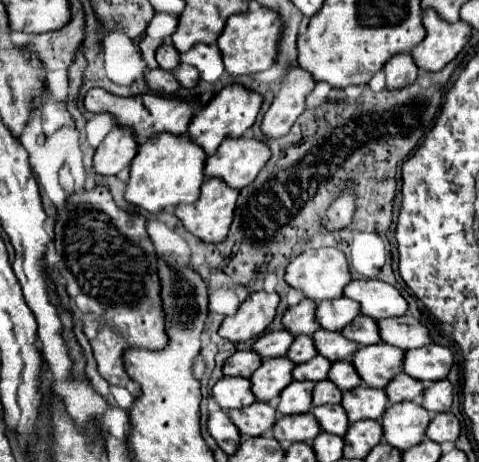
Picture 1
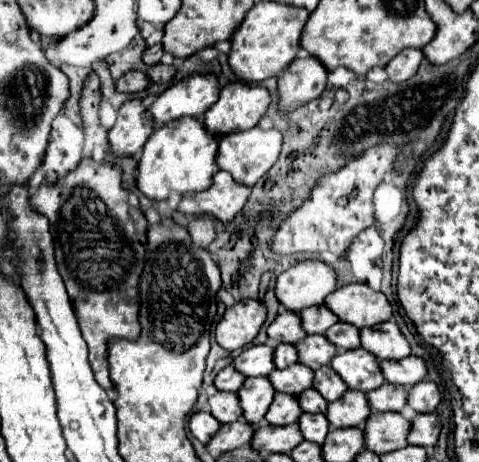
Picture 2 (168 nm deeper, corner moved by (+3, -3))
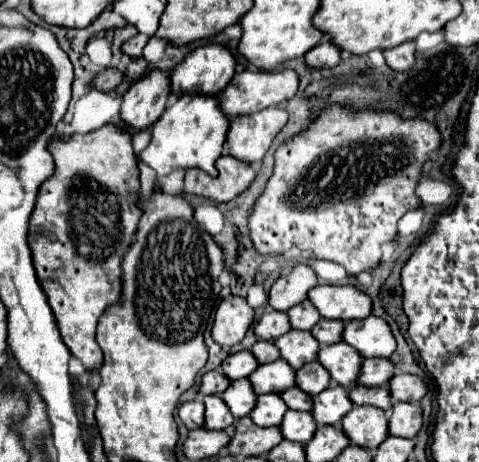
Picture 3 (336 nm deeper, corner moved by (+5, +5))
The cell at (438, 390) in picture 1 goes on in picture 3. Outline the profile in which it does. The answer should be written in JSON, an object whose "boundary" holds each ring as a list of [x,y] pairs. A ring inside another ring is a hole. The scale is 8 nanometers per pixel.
{"boundary":[[[395,374],[389,380],[389,394],[391,394],[391,400],[419,404],[419,400],[427,394],[427,388],[425,388],[425,382],[419,376]]]}

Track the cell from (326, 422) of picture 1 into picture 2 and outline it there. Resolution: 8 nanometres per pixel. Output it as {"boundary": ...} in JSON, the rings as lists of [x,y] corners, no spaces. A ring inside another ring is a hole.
{"boundary":[[[305,412],[299,418],[299,428],[301,428],[301,434],[305,436],[305,440],[315,442],[315,444],[323,444],[325,436],[329,432],[329,420],[325,420],[325,416],[321,412],[317,412],[317,414]]]}

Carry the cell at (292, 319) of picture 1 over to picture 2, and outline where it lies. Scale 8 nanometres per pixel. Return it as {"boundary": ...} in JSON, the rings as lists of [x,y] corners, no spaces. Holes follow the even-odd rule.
{"boundary":[[[291,310],[277,314],[277,318],[269,324],[267,334],[271,340],[289,342],[289,344],[295,344],[297,340],[303,340],[307,336],[307,332],[301,328],[299,314],[291,312]]]}

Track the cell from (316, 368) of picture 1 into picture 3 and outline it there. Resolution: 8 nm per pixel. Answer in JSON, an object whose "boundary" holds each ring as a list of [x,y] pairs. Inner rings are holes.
{"boundary":[[[275,360],[263,366],[257,366],[257,370],[249,376],[249,382],[255,390],[255,394],[281,394],[283,390],[295,386],[295,378],[289,364],[283,364],[283,360]]]}

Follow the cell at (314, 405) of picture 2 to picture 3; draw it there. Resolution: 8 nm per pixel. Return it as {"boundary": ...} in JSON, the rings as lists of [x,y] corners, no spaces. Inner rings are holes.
{"boundary":[[[295,386],[281,392],[279,396],[291,410],[311,410],[311,396],[307,396],[305,392],[299,392],[299,388],[295,388]]]}

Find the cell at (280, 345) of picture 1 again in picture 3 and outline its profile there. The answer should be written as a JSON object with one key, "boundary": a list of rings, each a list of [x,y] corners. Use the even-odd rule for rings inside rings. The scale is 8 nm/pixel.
{"boundary":[[[243,350],[237,354],[229,354],[227,360],[221,364],[221,372],[231,380],[239,380],[239,378],[247,378],[259,364],[255,364],[255,358],[251,356],[251,352]]]}

